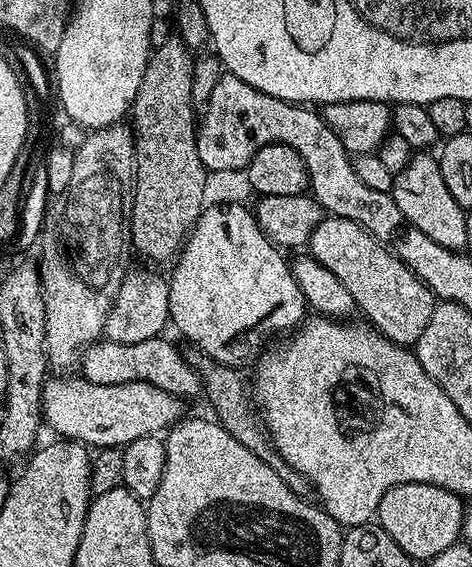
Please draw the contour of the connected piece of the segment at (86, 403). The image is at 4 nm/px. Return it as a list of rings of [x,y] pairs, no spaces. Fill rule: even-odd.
[[[77,377],[77,379],[49,378],[45,382],[44,391],[40,397],[42,419],[46,427],[57,431],[60,439],[70,439],[92,449],[107,447],[122,449],[130,441],[138,441],[138,437],[167,432],[185,418],[184,403],[185,400],[181,396],[171,395],[166,393],[166,389],[158,389],[142,381],[122,385],[98,385],[83,377]]]

